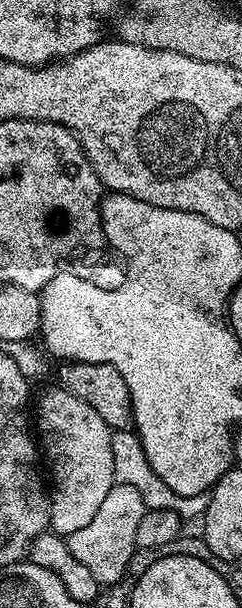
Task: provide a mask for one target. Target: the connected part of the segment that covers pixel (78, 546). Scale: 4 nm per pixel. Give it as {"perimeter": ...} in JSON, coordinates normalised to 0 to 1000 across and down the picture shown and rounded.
{"perimeter":[[[479,794],[438,811],[438,824],[405,831],[405,844],[388,844],[388,852],[306,877],[273,882],[289,910],[388,942],[388,949],[417,962],[479,959],[496,951],[517,951],[529,924],[566,896],[554,890],[554,877],[587,857],[603,836],[587,824],[587,816],[537,798]]]}

